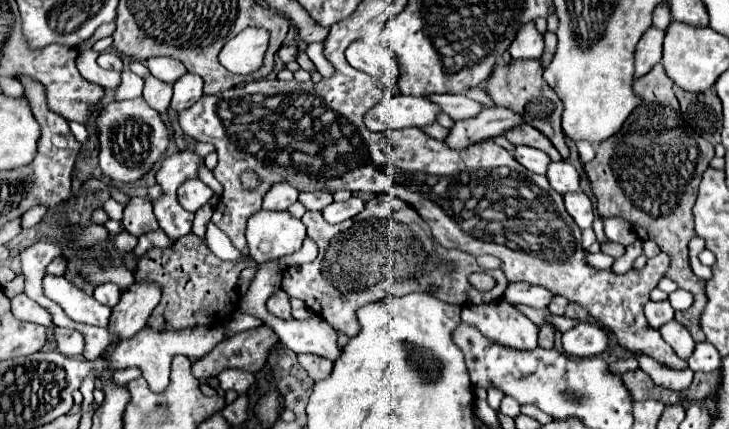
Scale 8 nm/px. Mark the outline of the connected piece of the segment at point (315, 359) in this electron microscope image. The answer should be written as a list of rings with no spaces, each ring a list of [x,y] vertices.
[[[297,354],[297,360],[299,364],[307,370],[307,374],[317,382],[317,380],[323,380],[331,374],[333,370],[333,362],[323,358],[323,356],[315,356],[315,354]]]

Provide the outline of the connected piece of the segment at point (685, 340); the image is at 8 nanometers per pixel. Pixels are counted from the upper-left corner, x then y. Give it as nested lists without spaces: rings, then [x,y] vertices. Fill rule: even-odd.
[[[671,320],[671,322],[663,324],[663,326],[659,328],[659,332],[661,332],[663,340],[665,340],[665,342],[667,342],[675,352],[677,352],[679,358],[683,358],[683,360],[689,358],[689,354],[693,352],[695,340],[691,338],[689,330],[687,330],[681,322]]]

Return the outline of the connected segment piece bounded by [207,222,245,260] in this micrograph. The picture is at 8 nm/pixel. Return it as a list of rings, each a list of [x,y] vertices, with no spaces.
[[[209,222],[209,226],[207,226],[207,246],[221,260],[239,260],[239,258],[245,258],[245,254],[239,252],[231,244],[231,240],[213,222]]]

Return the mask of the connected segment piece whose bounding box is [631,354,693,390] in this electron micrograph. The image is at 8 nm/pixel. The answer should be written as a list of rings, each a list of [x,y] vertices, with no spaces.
[[[633,354],[631,358],[635,358],[639,362],[639,368],[643,372],[647,372],[659,386],[663,388],[671,388],[671,390],[683,390],[689,386],[693,372],[687,370],[669,370],[665,366],[661,366],[657,360],[651,360],[645,354]]]

